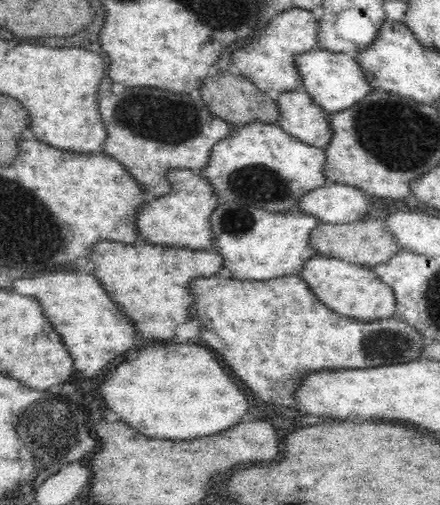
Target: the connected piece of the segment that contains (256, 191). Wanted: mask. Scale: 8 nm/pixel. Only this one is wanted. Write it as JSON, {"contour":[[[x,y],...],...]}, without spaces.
{"contour":[[[254,121],[220,139],[210,149],[208,165],[198,173],[212,184],[218,203],[236,201],[268,211],[288,211],[304,192],[327,183],[322,172],[325,159],[323,149],[289,136],[277,123]]]}

